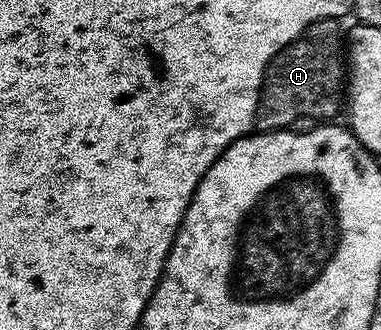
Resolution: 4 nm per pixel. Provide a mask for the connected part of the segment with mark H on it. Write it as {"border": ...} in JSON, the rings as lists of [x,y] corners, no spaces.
{"border":[[[335,19],[315,21],[295,41],[291,41],[267,67],[263,75],[263,86],[259,89],[259,102],[255,112],[255,129],[259,131],[283,131],[294,126],[297,119],[311,118],[312,122],[323,123],[335,119],[339,104],[345,101],[345,33],[339,30],[340,22]]]}

